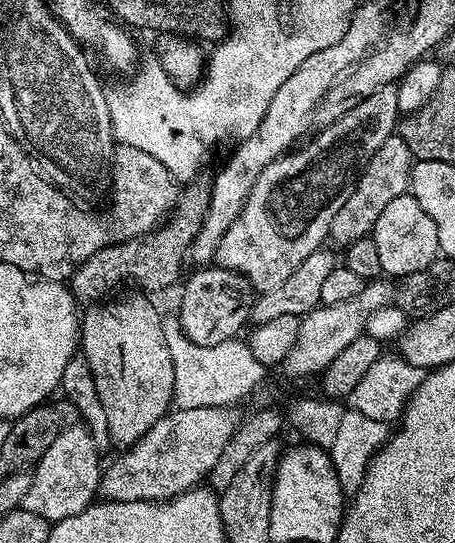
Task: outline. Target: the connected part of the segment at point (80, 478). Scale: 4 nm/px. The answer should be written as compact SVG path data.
M77 423L71 425L50 447L46 447L46 455L37 461L31 470L30 491L26 491L23 508L34 511L34 515L42 515L50 523L70 519L70 515L78 515L87 505L97 500L100 492L101 450L88 433L87 425Z

